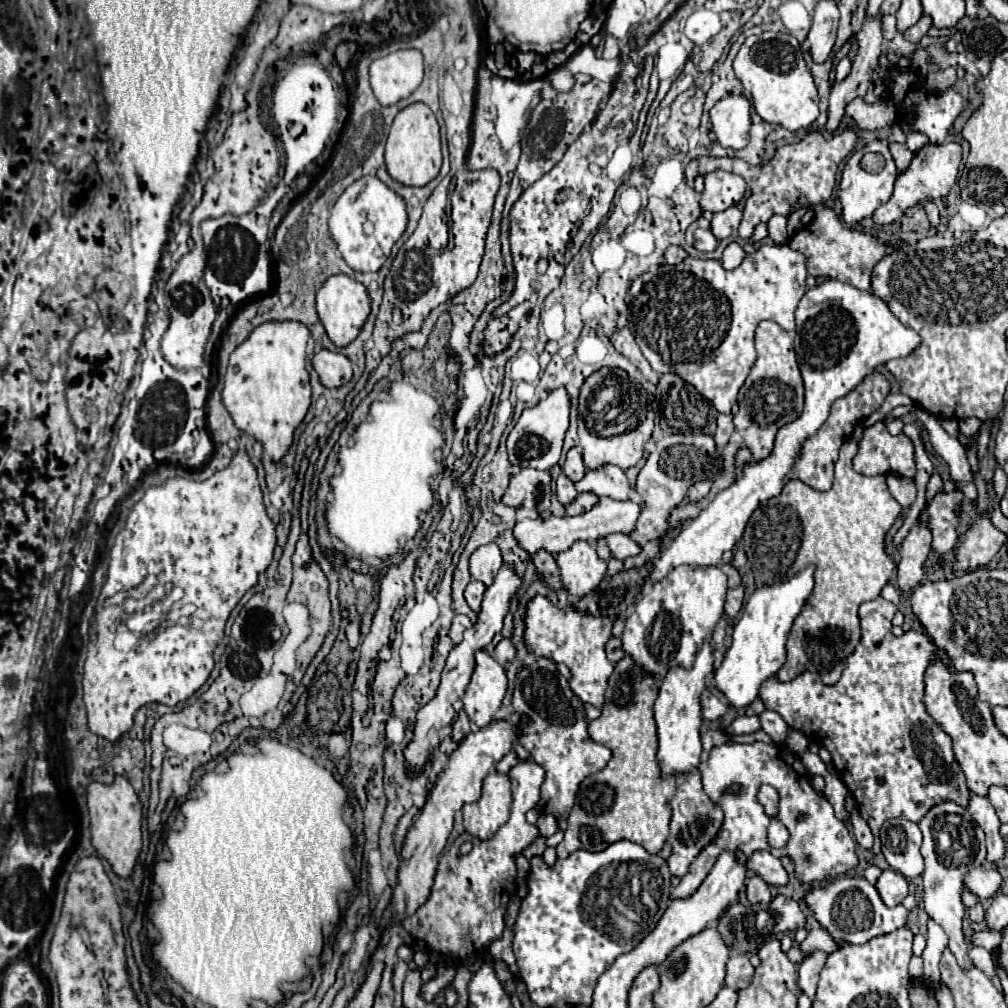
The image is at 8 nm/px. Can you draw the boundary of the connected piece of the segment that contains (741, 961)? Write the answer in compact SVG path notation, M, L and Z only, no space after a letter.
M736 954L728 962L728 972L726 972L724 984L734 990L744 990L746 986L750 986L752 976L754 976L754 966L750 964L750 960L742 954Z

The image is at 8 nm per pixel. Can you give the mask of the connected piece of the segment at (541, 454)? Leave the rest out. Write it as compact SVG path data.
M560 386L552 392L548 392L548 396L542 398L536 406L522 412L518 424L512 428L512 432L508 434L508 440L506 440L510 462L514 466L522 466L522 468L530 466L530 468L538 468L538 470L550 470L560 460L568 426L570 426L570 394L564 386Z

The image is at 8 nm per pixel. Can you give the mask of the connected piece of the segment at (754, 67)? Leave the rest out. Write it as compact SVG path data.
M762 32L760 36L748 36L734 60L734 72L752 94L756 112L768 124L798 132L816 122L820 114L818 90L812 72L806 68L800 42L794 36L784 32Z

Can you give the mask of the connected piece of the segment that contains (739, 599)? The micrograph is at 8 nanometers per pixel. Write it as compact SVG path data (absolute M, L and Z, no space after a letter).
M738 586L738 588L734 588L734 590L728 590L726 606L724 606L726 616L734 618L734 616L740 612L742 604L744 604L744 586Z

